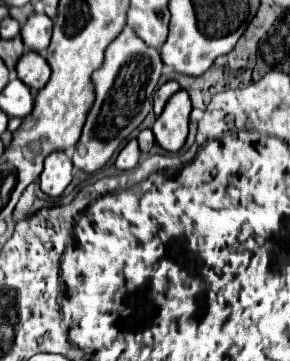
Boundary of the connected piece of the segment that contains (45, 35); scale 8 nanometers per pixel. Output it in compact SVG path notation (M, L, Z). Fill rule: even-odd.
M31 14L21 28L21 38L25 46L37 54L43 54L51 42L51 18L47 14Z

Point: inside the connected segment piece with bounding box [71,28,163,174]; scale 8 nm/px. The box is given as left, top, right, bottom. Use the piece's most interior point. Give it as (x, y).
(125, 85)

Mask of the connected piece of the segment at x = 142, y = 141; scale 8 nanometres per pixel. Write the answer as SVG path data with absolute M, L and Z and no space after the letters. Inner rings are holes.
M149 128L141 130L139 136L137 136L137 140L139 140L139 148L141 148L141 152L149 152L149 150L153 148L153 144L155 144L153 130L149 130Z

